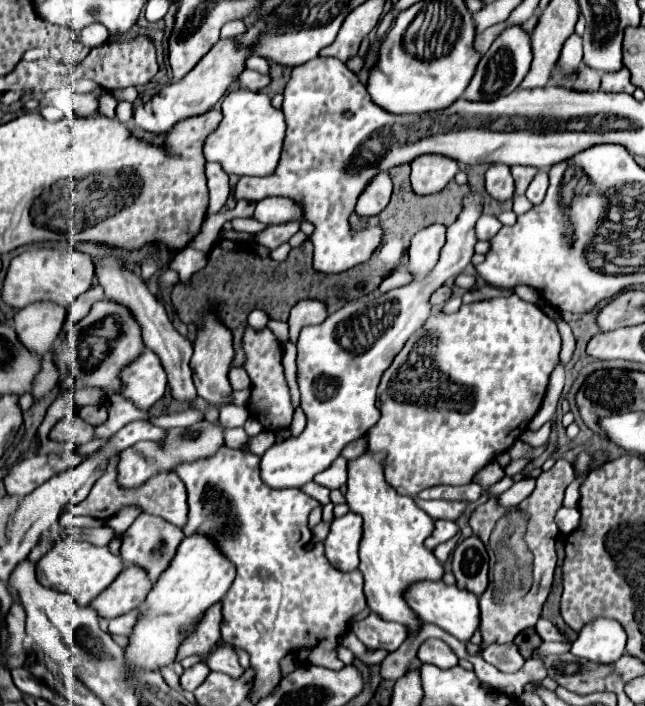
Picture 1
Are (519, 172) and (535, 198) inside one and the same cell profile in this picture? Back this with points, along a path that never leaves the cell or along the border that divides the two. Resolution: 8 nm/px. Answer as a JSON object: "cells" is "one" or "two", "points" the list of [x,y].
{"cells":"two","points":[[525,196],[526,190],[528,189],[528,186],[530,186],[530,182],[532,182],[534,176],[536,176],[539,169]]}

